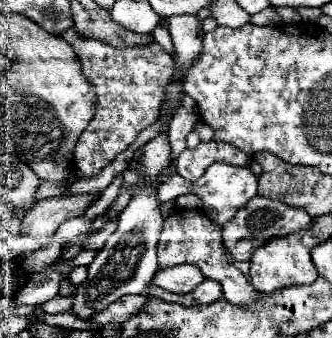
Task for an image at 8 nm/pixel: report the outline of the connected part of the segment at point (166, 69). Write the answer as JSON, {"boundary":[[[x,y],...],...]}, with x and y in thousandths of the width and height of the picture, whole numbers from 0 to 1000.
{"boundary":[[[220,80],[184,104],[226,151],[244,210],[286,257],[286,346],[238,399],[220,441],[220,488],[250,530],[274,530],[310,506],[358,453],[383,447],[407,405],[473,358],[497,263],[521,222],[521,169],[491,151],[479,127],[443,139],[340,139],[298,115],[262,115]]]}

